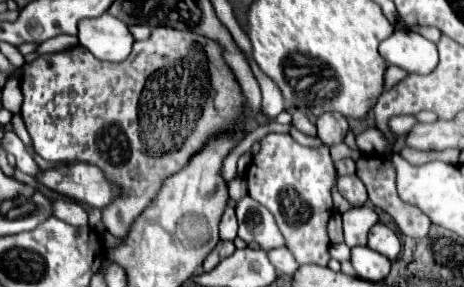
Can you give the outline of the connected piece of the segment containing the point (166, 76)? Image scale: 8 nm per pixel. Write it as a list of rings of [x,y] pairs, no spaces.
[[[160,26],[160,28],[154,28],[152,30],[152,36],[148,40],[142,40],[142,42],[134,42],[134,52],[130,54],[128,60],[124,60],[122,64],[112,64],[112,62],[102,62],[98,58],[94,58],[88,50],[84,50],[80,44],[78,46],[72,46],[72,48],[66,48],[62,52],[54,52],[54,54],[42,54],[40,58],[36,58],[34,62],[26,62],[22,66],[24,74],[22,74],[22,94],[24,94],[24,104],[22,104],[22,110],[20,110],[20,116],[24,120],[24,126],[32,138],[32,144],[34,144],[34,150],[48,162],[66,162],[66,164],[72,164],[72,162],[84,162],[84,164],[92,164],[92,166],[98,166],[100,170],[104,170],[104,174],[108,174],[108,178],[112,178],[112,182],[116,182],[120,186],[120,190],[124,190],[124,194],[120,194],[120,198],[116,198],[116,202],[112,202],[112,206],[104,206],[102,210],[102,222],[106,226],[106,230],[110,234],[114,234],[116,238],[124,236],[130,228],[130,224],[134,222],[132,218],[140,216],[142,210],[148,206],[148,200],[152,196],[156,196],[156,192],[160,190],[160,182],[162,178],[178,172],[182,166],[186,166],[190,162],[190,156],[194,156],[204,144],[206,140],[210,140],[212,136],[224,132],[224,130],[230,130],[234,126],[242,126],[244,132],[252,132],[254,128],[258,128],[258,124],[250,118],[250,110],[246,106],[246,98],[242,96],[242,90],[240,90],[240,84],[236,82],[232,70],[228,68],[228,64],[224,62],[222,58],[222,48],[214,42],[214,40],[208,40],[204,36],[198,36],[194,32],[180,32],[180,30],[174,30],[174,28],[166,28],[166,26]]]

